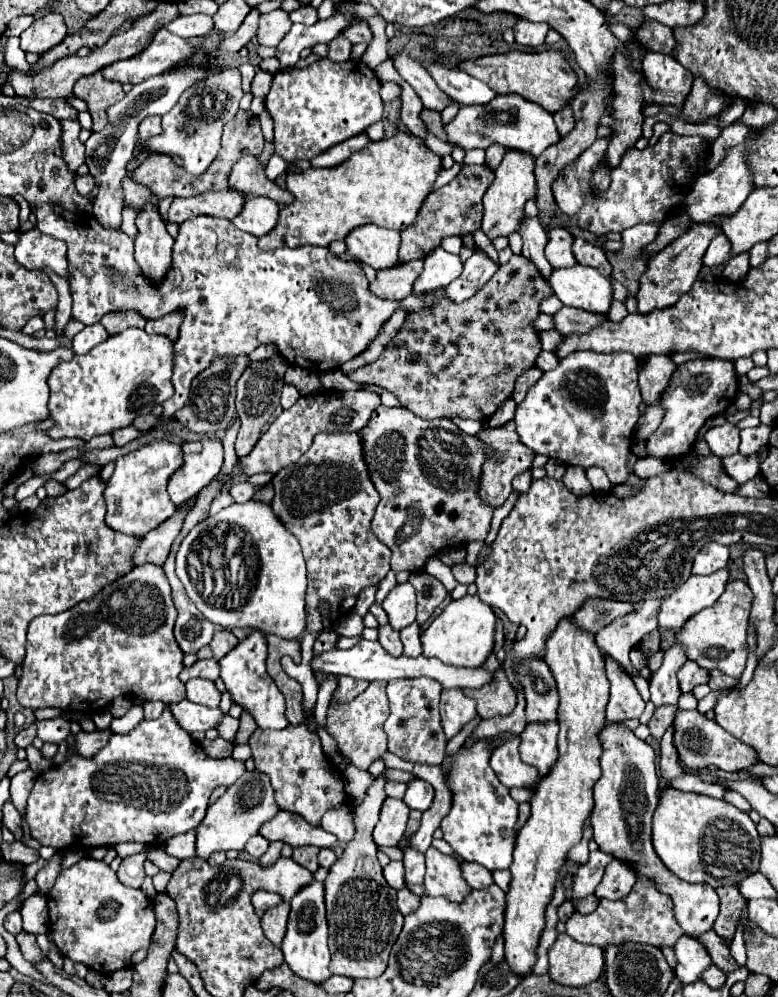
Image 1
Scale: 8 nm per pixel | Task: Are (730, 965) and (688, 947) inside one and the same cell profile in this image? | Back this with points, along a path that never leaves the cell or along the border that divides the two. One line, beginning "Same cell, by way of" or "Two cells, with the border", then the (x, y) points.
Two cells, with the border (698, 937), (700, 943), (703, 943), (704, 947), (707, 947), (708, 955), (711, 955), (712, 963), (714, 965)

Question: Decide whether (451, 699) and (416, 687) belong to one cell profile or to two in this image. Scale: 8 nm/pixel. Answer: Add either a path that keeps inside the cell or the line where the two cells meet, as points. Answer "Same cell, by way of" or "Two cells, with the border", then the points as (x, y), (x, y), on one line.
Two cells, with the border (444, 689), (440, 695), (440, 715), (441, 724), (443, 730), (445, 731), (445, 736), (448, 739)

